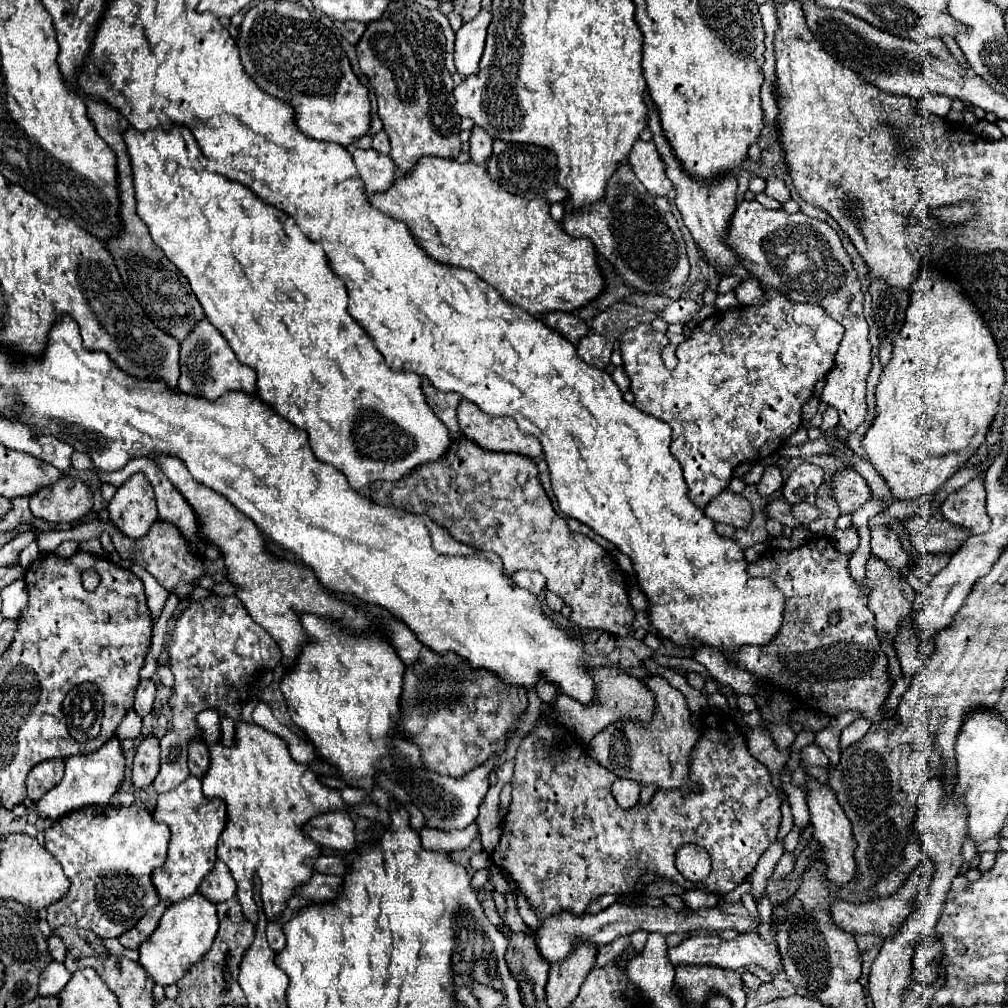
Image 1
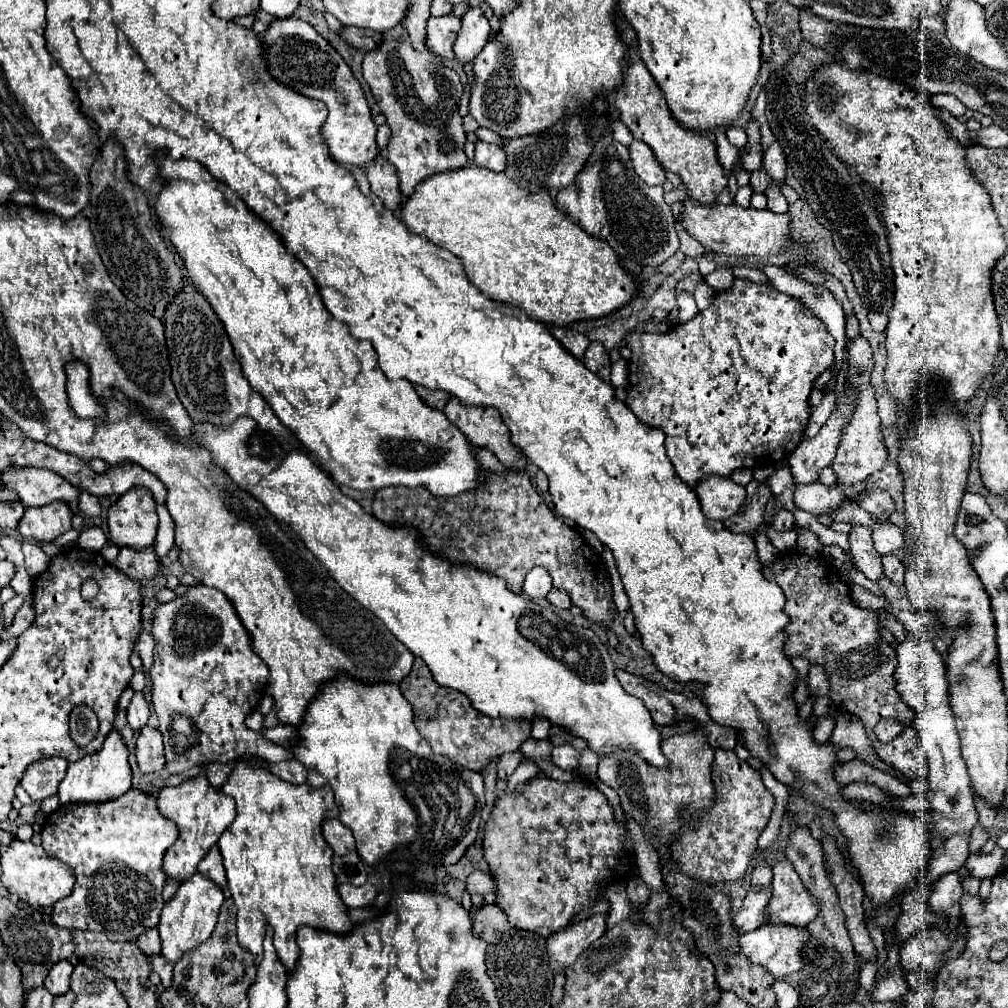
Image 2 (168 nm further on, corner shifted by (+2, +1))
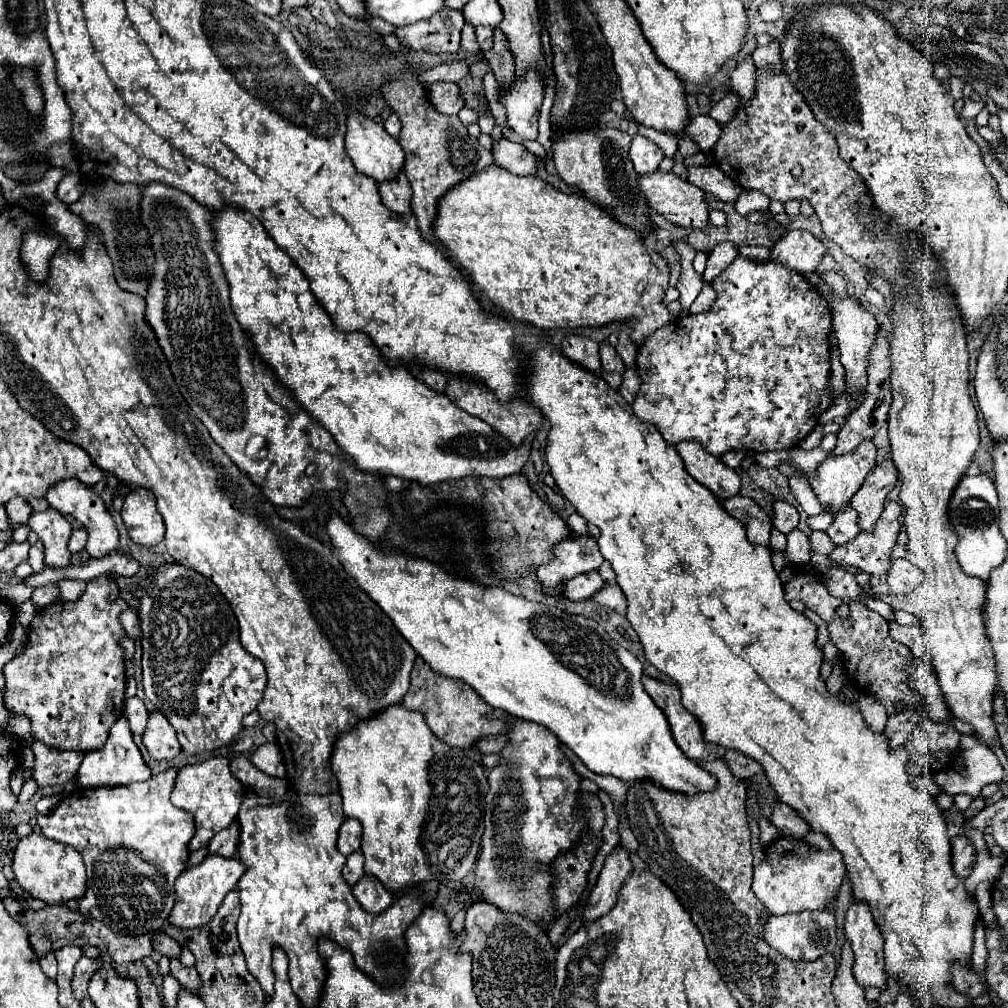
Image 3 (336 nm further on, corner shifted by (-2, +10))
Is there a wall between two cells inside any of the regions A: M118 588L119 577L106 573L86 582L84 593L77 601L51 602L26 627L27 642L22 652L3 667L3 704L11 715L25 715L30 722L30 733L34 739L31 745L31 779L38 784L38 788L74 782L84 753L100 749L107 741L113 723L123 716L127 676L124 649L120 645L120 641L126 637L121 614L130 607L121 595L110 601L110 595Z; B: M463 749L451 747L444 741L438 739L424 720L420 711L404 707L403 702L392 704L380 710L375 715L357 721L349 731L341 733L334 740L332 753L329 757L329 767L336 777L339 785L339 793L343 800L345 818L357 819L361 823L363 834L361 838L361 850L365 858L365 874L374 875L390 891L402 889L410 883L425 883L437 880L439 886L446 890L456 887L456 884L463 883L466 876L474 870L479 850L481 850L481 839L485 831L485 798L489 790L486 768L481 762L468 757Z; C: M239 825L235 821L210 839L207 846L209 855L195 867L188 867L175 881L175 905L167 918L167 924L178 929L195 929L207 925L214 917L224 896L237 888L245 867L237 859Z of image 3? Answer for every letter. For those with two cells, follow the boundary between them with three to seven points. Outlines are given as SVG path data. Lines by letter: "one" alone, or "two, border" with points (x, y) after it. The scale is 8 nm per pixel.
A: two, border (34, 742), (40, 741), (55, 748), (70, 749), (83, 753)
B: one
C: two, border (209, 855), (218, 854), (226, 858), (236, 858)

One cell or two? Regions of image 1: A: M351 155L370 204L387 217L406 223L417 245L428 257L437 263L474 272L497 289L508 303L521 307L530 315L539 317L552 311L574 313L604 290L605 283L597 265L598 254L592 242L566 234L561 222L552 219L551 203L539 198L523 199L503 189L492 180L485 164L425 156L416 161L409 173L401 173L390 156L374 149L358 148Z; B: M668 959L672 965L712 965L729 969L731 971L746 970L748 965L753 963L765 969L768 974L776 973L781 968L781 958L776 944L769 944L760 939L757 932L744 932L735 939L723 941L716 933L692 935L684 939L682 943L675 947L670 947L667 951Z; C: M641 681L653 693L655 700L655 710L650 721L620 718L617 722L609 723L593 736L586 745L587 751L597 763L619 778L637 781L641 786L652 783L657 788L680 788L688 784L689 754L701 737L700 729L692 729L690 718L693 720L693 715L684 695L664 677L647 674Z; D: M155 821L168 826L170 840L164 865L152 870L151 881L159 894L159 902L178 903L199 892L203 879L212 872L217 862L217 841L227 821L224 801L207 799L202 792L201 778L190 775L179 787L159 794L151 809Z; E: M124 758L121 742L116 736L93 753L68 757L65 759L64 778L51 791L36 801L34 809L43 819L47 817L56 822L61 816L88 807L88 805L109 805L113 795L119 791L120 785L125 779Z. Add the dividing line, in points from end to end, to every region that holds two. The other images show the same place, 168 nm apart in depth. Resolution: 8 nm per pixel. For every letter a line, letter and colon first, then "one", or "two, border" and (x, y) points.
A: two, border (398, 171), (386, 190), (376, 191), (369, 196)
B: one
C: one
D: one
E: one

